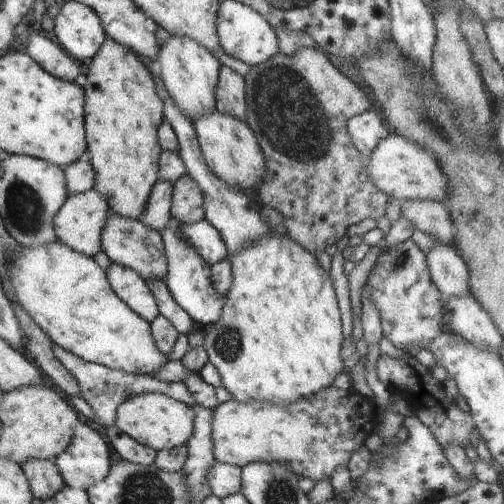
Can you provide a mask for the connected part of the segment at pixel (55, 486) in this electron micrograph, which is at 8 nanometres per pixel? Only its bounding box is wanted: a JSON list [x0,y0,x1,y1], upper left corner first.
[21,459,65,501]

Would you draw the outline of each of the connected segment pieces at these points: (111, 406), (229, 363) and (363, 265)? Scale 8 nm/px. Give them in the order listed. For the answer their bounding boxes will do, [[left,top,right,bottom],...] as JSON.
[[52,343,196,428],[202,233,345,408],[348,244,382,318]]

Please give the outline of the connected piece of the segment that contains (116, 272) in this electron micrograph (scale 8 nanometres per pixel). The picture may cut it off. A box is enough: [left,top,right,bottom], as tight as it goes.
[107,263,159,323]

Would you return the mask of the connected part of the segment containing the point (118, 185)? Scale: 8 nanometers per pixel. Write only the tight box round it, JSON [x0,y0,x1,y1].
[82,38,164,219]

